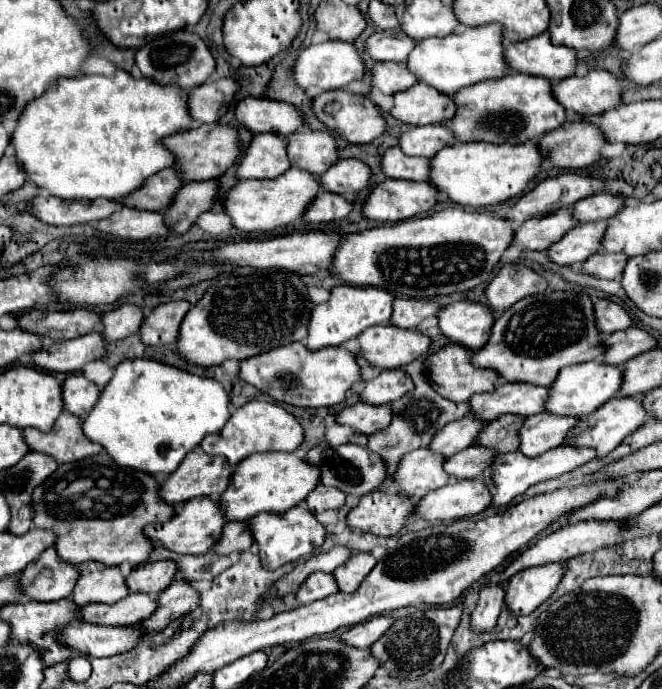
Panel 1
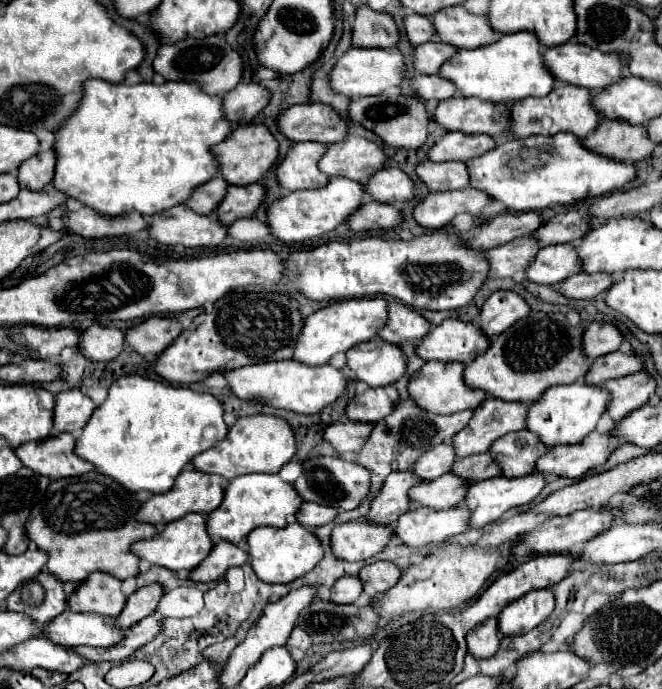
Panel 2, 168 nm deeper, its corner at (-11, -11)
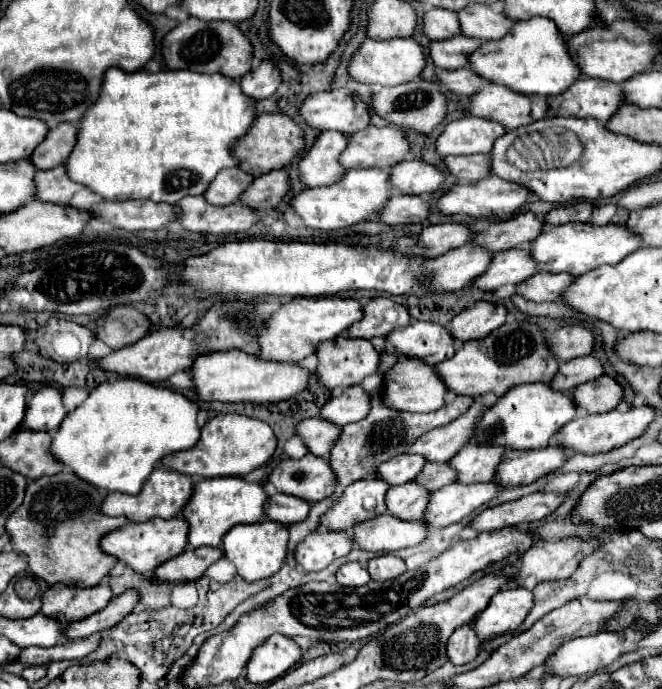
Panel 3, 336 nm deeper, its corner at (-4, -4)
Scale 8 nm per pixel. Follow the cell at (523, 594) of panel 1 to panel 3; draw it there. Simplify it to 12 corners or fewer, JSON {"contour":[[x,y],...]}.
{"contour":[[498,591],[472,623],[480,641],[514,633],[530,613],[532,591]]}

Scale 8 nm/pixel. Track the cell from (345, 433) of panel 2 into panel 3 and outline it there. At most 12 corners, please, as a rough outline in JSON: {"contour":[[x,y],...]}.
{"contour":[[304,419],[296,425],[296,435],[316,457],[328,453],[340,429],[320,421]]}

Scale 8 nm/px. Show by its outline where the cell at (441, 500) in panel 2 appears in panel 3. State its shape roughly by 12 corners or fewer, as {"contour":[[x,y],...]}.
{"contour":[[410,481],[386,491],[386,509],[418,521],[430,493]]}

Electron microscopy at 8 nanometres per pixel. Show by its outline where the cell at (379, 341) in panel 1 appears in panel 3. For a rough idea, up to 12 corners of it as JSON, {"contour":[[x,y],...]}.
{"contour":[[348,335],[320,343],[314,355],[326,389],[360,385],[380,355]]}

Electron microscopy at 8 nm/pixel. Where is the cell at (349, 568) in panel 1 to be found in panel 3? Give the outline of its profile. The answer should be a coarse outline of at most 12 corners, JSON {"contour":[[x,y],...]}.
{"contour":[[392,553],[368,561],[376,581],[396,579],[406,563]]}

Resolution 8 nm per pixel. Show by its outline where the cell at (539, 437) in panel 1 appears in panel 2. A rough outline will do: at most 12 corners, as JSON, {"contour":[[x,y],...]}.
{"contour":[[531,430],[491,446],[503,476],[527,476],[549,446]]}

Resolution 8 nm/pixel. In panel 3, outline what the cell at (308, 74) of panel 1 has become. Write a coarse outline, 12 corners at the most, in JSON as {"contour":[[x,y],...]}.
{"contour":[[366,39],[348,71],[360,83],[394,87],[426,67],[410,39]]}

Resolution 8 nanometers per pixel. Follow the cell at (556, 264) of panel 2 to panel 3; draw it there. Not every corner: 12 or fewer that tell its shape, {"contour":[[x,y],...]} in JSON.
{"contour":[[526,249],[496,253],[472,285],[494,291],[534,271]]}

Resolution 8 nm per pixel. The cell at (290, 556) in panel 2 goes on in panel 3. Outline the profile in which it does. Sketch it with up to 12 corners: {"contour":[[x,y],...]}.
{"contour":[[276,521],[240,523],[222,539],[244,581],[274,575],[288,529]]}

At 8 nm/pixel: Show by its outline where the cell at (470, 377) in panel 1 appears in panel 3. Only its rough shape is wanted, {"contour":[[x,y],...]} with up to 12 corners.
{"contour":[[420,359],[384,375],[388,409],[430,413],[448,389]]}

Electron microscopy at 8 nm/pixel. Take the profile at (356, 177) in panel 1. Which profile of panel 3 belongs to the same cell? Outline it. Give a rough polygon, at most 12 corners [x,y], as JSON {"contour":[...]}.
{"contour":[[402,161],[392,187],[404,195],[430,197],[446,171],[426,161]]}

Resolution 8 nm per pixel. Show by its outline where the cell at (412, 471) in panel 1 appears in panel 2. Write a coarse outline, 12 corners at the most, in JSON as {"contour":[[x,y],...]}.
{"contour":[[413,472],[387,476],[367,520],[395,524],[411,510],[409,490],[423,484]]}

